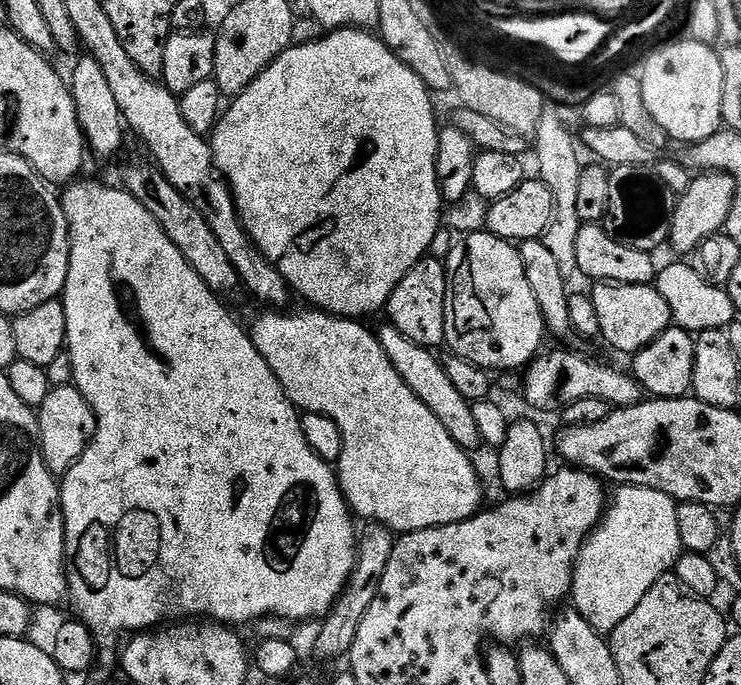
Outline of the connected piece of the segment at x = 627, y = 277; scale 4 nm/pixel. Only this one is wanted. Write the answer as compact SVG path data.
M598 162L585 165L582 181L578 186L577 209L581 220L578 230L578 272L589 276L592 282L607 282L609 284L652 284L658 271L653 253L634 250L634 246L626 246L615 240L609 234L607 227L600 228L594 222L600 223L607 217L610 200L609 169Z

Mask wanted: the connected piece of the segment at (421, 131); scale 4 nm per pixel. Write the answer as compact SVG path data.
M337 28L313 44L293 46L285 50L241 96L229 103L232 104L229 108L227 105L223 109L216 129L210 134L212 158L219 175L230 185L241 221L252 241L259 246L264 257L276 265L282 278L286 278L286 282L292 287L293 293L299 299L301 296L302 299L309 300L313 309L345 318L372 316L379 308L380 311L387 309L390 294L394 294L398 282L402 282L402 278L410 274L419 260L429 255L440 229L442 215L442 197L436 169L440 128L436 124L436 108L432 105L432 100L433 93L428 91L422 78L418 78L418 74L410 70L410 66L402 63L385 46L379 35L362 28Z

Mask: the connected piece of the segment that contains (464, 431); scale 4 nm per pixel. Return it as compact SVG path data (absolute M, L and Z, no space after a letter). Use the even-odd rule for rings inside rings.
M384 322L381 328L377 327L375 333L394 370L398 370L402 382L406 382L406 386L410 386L410 390L427 406L430 414L434 414L434 418L438 418L438 422L446 426L450 438L454 438L454 442L458 442L458 446L465 450L481 447L482 441L478 434L478 425L474 422L472 404L451 382L445 361L436 357L437 353L433 349L418 346L418 342L410 342L410 338L406 338L406 334L402 334L402 330L398 330L390 322Z

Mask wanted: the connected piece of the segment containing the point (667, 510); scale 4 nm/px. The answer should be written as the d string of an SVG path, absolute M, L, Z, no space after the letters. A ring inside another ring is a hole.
M620 486L615 489L616 497L611 497L610 507L605 511L600 527L584 541L584 548L576 560L576 570L572 574L571 603L574 611L582 614L590 626L601 634L610 634L626 618L630 618L634 606L646 598L650 586L675 569L676 559L682 551L678 538L677 501L666 494L649 488Z

